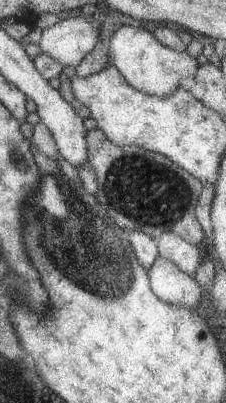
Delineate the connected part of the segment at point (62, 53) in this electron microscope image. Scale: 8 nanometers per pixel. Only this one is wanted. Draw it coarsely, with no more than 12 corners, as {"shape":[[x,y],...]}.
{"shape":[[101,16],[60,20],[42,30],[41,52],[78,66],[101,40]]}

